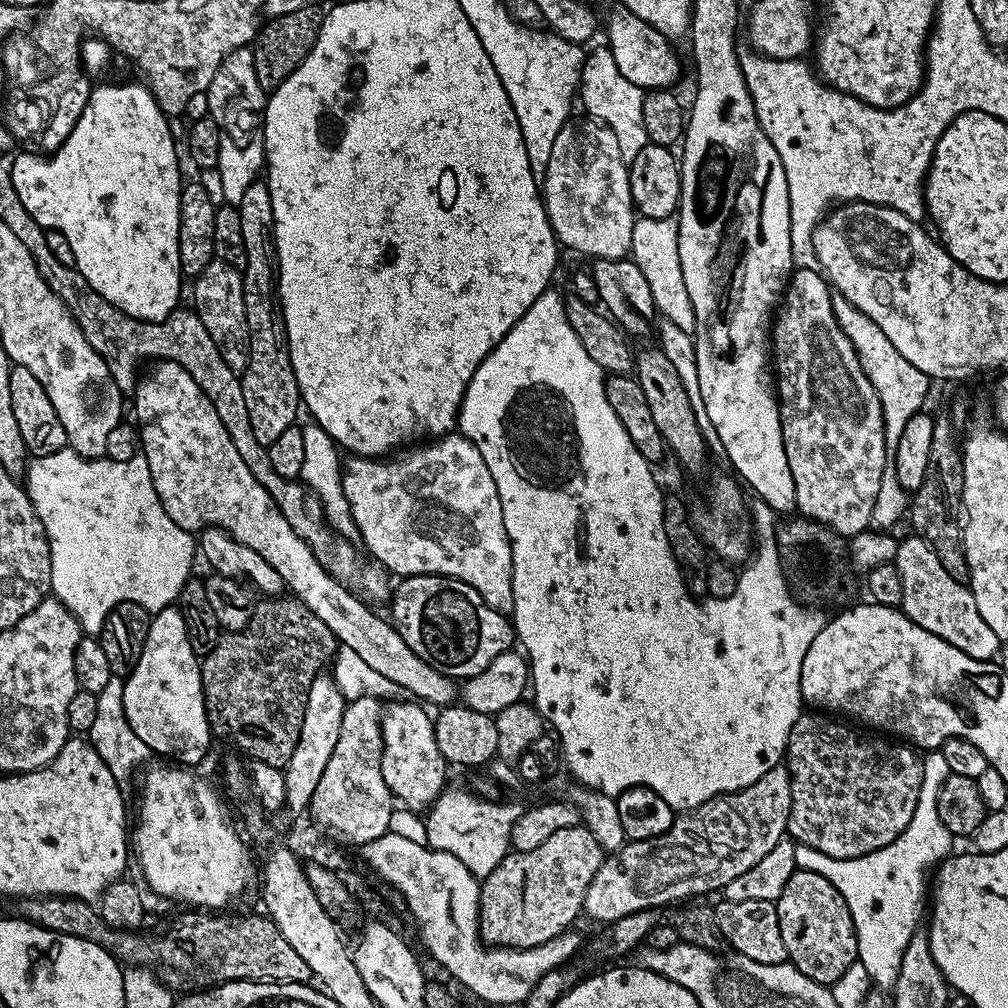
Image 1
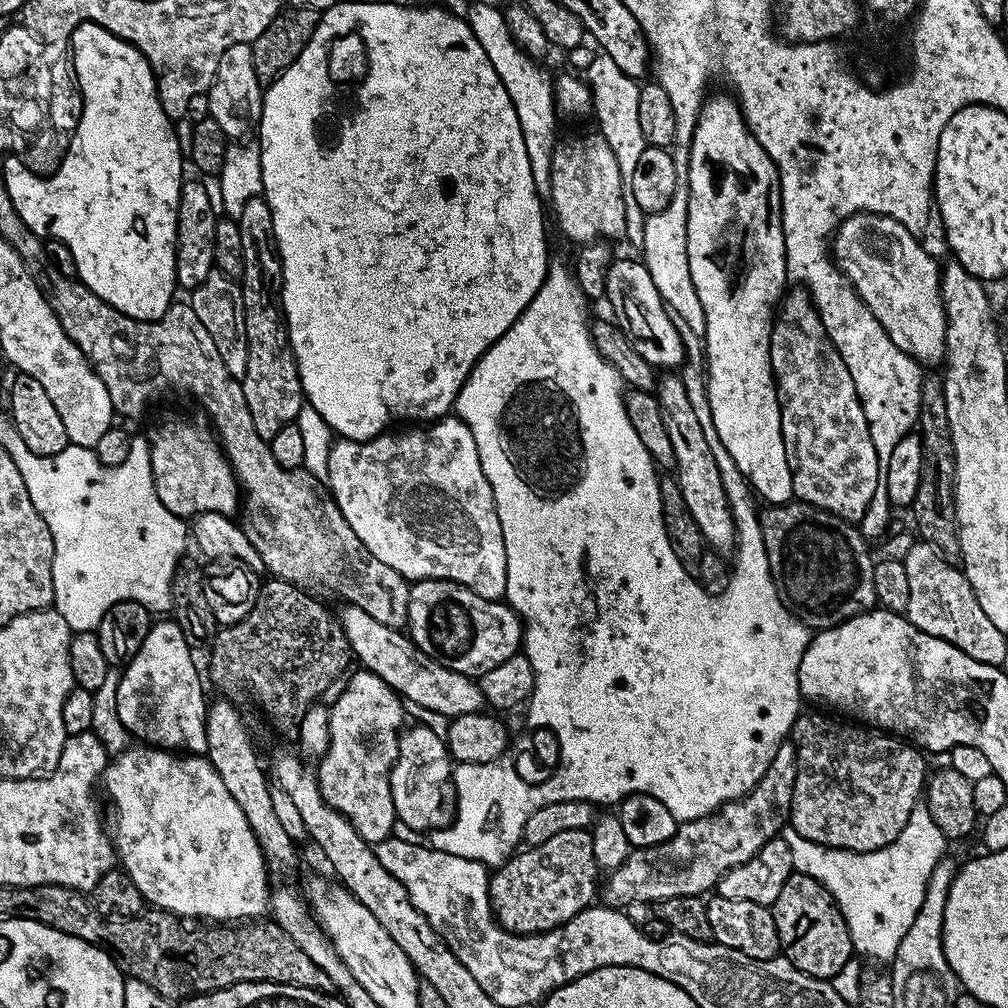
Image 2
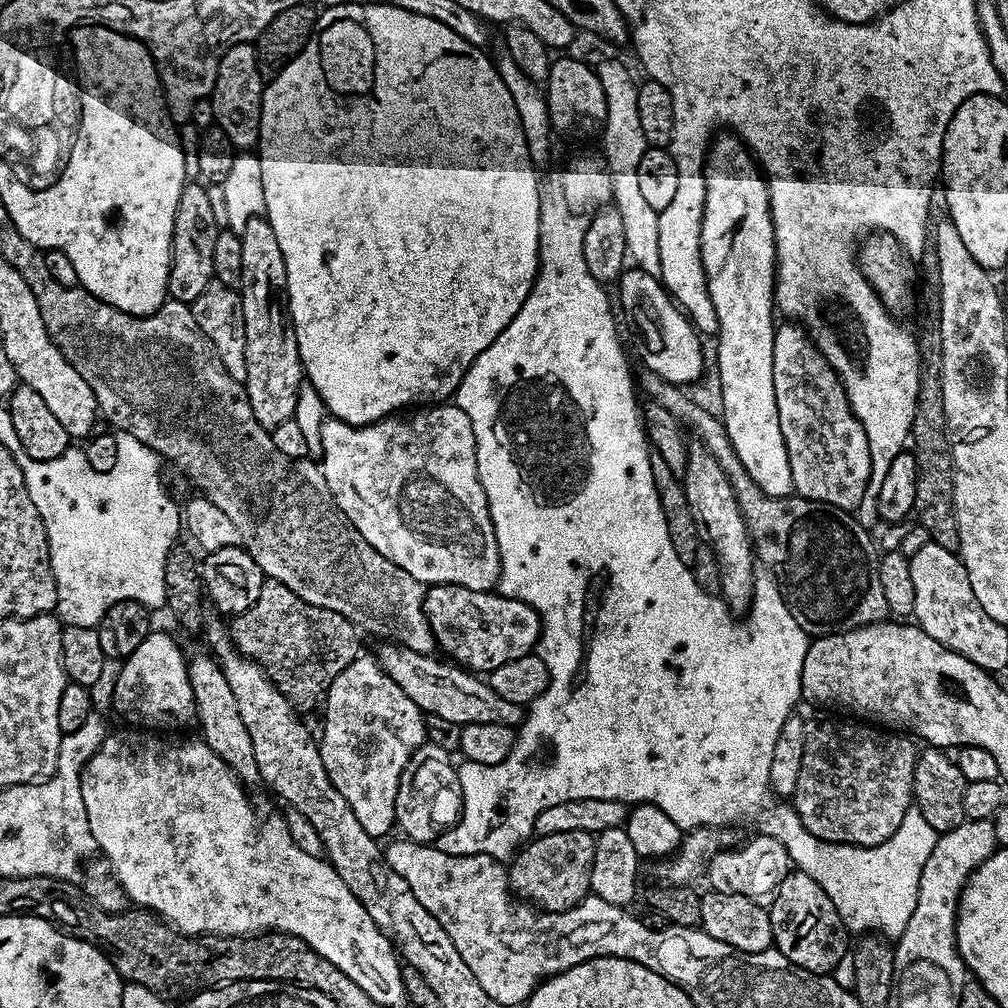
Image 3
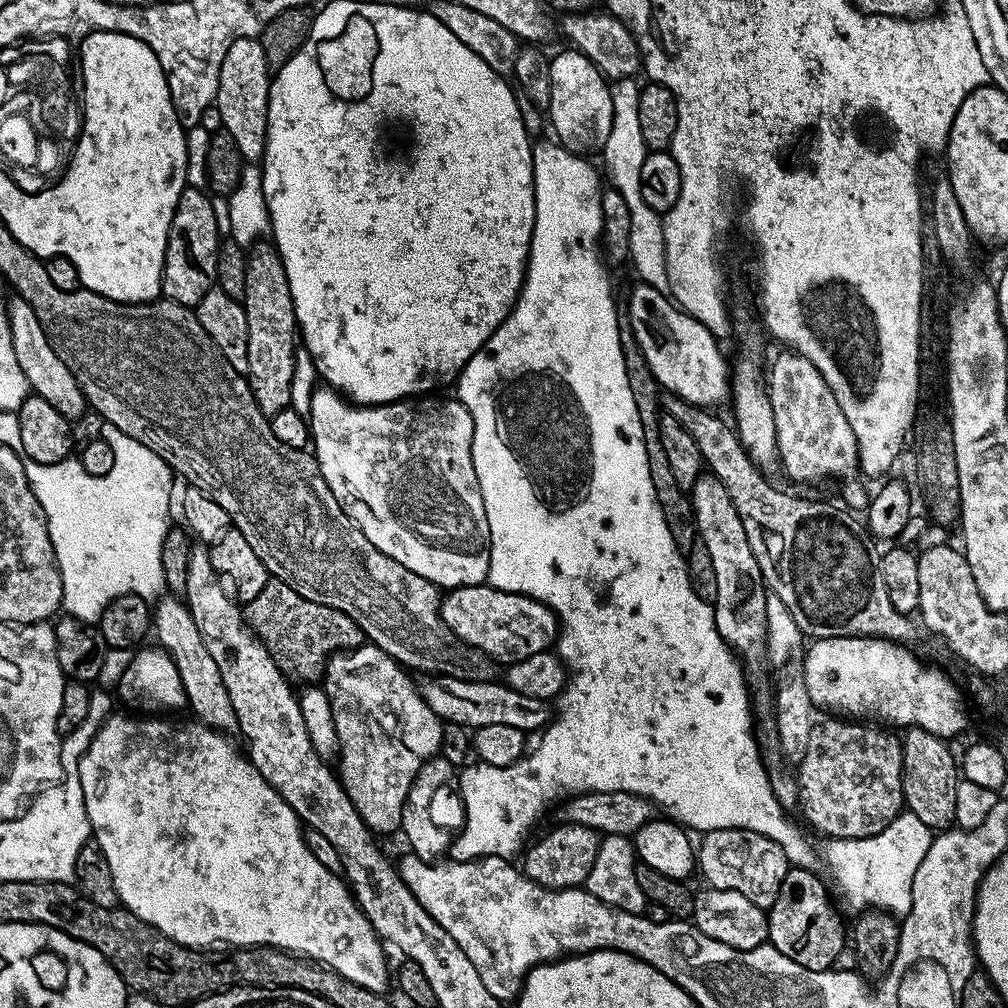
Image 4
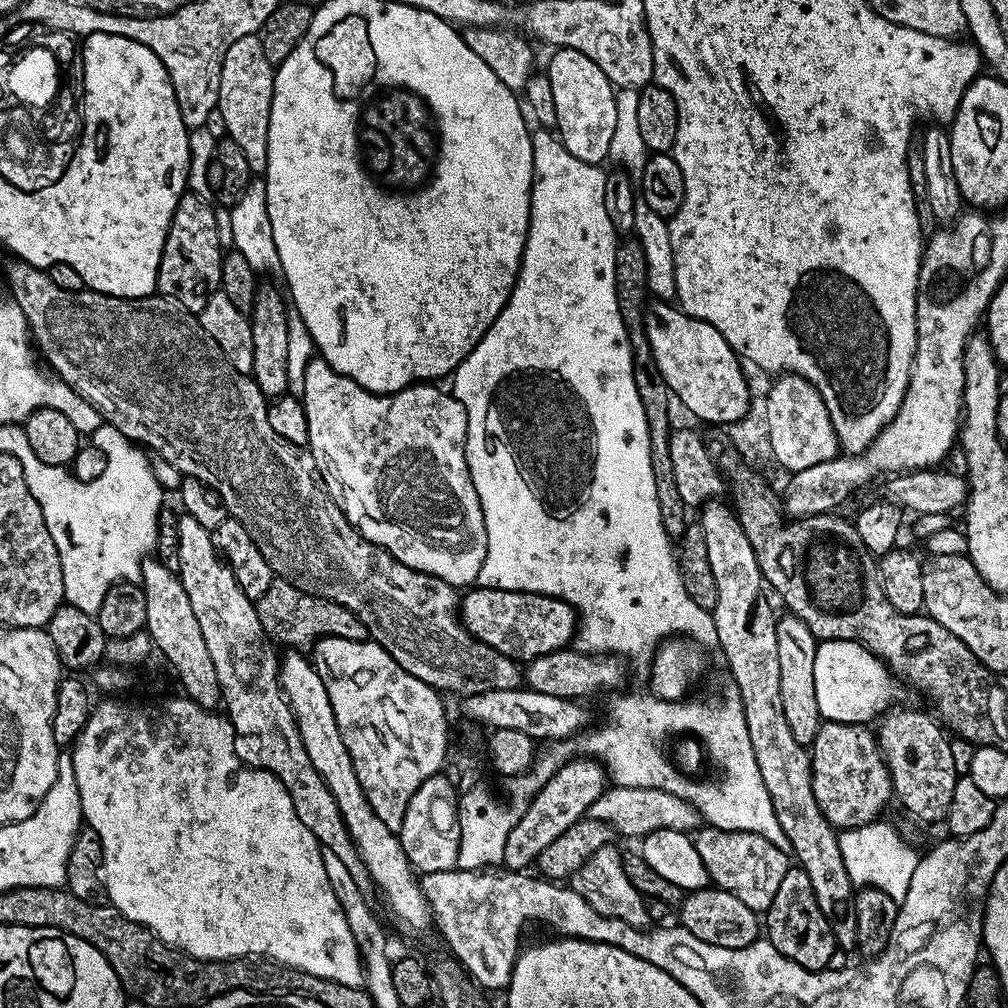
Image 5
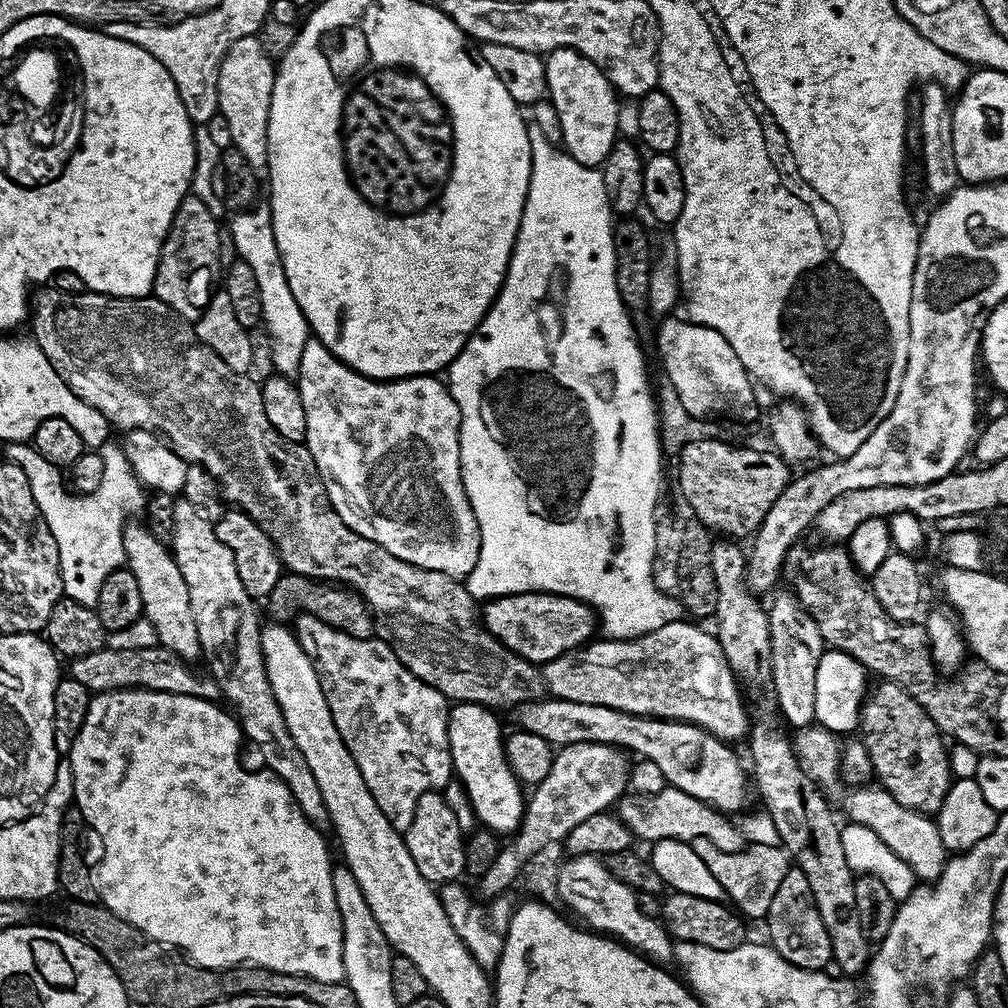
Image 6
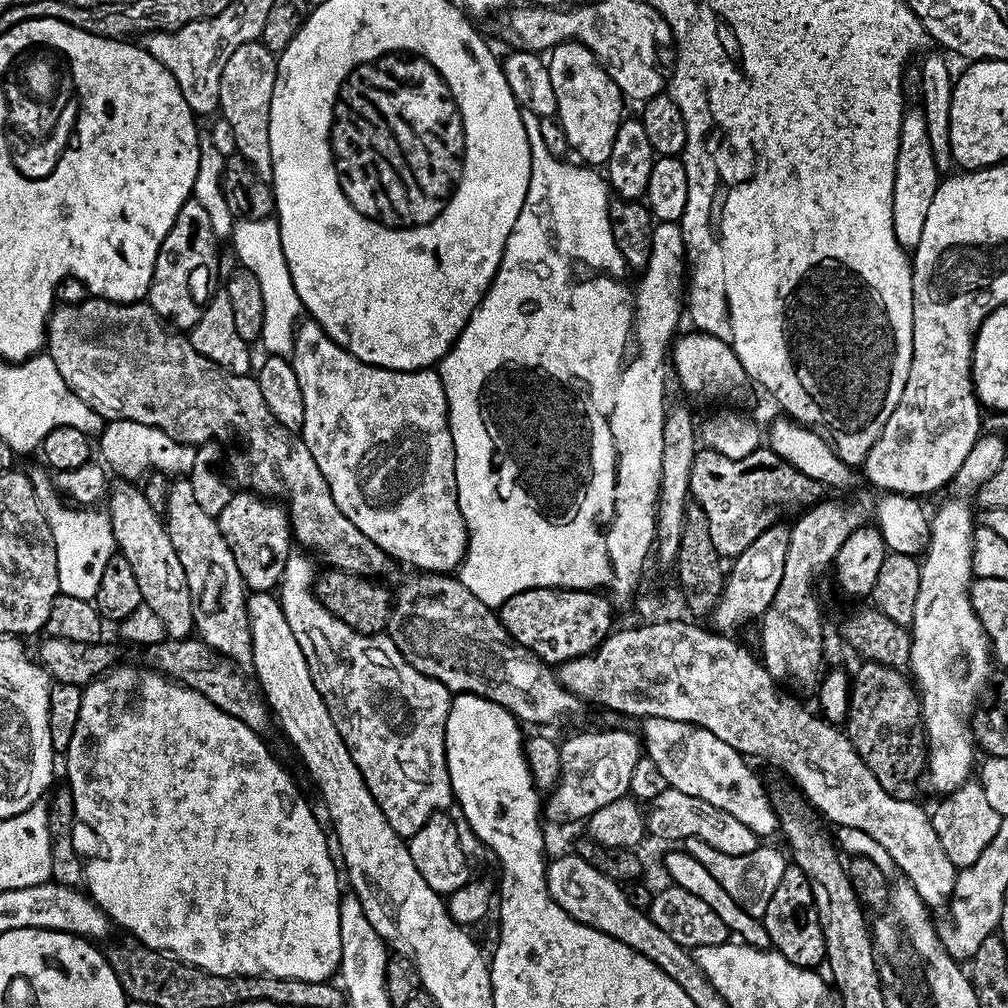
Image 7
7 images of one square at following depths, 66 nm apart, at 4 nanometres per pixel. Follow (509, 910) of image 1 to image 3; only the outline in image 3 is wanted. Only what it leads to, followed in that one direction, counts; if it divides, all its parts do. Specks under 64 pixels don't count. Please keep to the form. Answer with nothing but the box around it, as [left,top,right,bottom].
[507,830,596,912]

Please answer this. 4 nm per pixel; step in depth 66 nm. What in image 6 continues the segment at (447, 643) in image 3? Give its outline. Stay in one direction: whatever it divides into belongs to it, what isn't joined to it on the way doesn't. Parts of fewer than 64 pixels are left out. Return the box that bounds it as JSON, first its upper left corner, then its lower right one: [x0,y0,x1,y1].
[482,592,598,666]

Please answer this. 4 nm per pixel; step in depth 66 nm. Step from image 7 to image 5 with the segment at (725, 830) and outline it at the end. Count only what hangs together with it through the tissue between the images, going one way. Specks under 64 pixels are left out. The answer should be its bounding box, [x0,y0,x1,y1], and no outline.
[587,786,701,838]

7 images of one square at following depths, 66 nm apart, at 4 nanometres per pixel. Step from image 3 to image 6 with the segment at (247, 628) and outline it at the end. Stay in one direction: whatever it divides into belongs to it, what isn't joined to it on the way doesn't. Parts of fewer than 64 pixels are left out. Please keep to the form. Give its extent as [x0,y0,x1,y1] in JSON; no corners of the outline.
[266,574,374,640]

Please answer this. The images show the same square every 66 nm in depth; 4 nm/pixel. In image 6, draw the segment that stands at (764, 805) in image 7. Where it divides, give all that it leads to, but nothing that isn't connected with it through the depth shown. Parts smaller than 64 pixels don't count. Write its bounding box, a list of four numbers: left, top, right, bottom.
[519,698,750,813]

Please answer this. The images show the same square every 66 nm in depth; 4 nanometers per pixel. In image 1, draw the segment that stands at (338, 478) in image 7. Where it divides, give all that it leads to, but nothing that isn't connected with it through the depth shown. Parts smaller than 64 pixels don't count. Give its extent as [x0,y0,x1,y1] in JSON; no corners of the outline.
[340,434,514,614]

